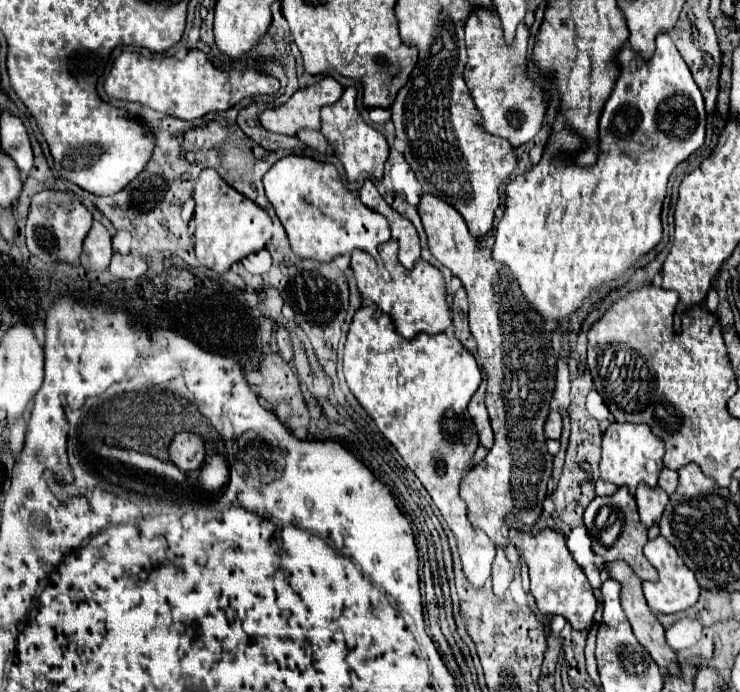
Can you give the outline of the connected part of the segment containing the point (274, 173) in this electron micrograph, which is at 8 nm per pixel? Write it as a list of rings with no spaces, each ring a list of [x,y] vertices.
[[[286,156],[264,174],[264,190],[288,234],[292,252],[300,258],[332,262],[336,256],[352,254],[354,250],[378,256],[378,246],[390,240],[388,220],[344,188],[332,164]]]

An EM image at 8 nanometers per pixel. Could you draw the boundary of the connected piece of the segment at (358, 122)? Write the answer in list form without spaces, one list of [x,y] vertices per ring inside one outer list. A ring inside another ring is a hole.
[[[354,86],[346,88],[342,98],[336,104],[322,108],[322,134],[328,140],[328,144],[334,148],[334,154],[338,156],[338,160],[342,162],[348,182],[356,182],[362,174],[382,180],[384,164],[388,160],[388,142],[378,130],[374,130],[360,118],[356,110],[356,88]]]

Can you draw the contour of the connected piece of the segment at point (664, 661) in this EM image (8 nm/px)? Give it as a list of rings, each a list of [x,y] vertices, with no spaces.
[[[624,560],[608,562],[608,564],[604,566],[604,570],[608,572],[610,578],[614,578],[614,580],[618,580],[618,582],[622,584],[622,606],[626,608],[624,612],[626,612],[630,624],[632,624],[632,630],[634,630],[634,636],[638,638],[638,642],[650,652],[650,656],[654,658],[654,662],[656,662],[660,668],[664,668],[666,672],[676,674],[676,672],[678,672],[678,668],[676,668],[676,666],[678,666],[678,664],[676,664],[676,656],[674,656],[672,648],[666,644],[662,624],[656,620],[656,616],[652,614],[652,610],[650,610],[648,604],[646,604],[646,598],[644,598],[644,594],[642,594],[642,580],[632,572],[632,568],[628,568],[628,564],[624,564]]]

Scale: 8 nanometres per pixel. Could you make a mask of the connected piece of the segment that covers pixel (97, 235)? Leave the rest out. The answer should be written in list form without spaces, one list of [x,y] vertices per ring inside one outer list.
[[[94,220],[92,230],[88,232],[84,240],[84,250],[82,250],[82,266],[86,270],[94,272],[104,272],[112,260],[112,238],[108,230]]]

